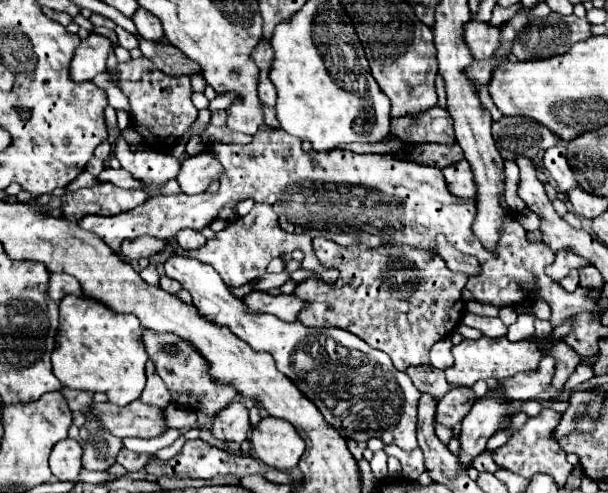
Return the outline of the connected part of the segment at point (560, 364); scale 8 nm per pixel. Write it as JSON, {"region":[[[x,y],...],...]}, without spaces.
{"region":[[[561,341],[561,343],[557,343],[557,347],[553,347],[553,351],[549,351],[549,355],[553,355],[557,359],[557,373],[553,375],[551,385],[557,391],[561,391],[565,381],[569,379],[569,375],[575,371],[575,367],[579,363],[579,353],[573,347],[569,347],[565,341]]]}

